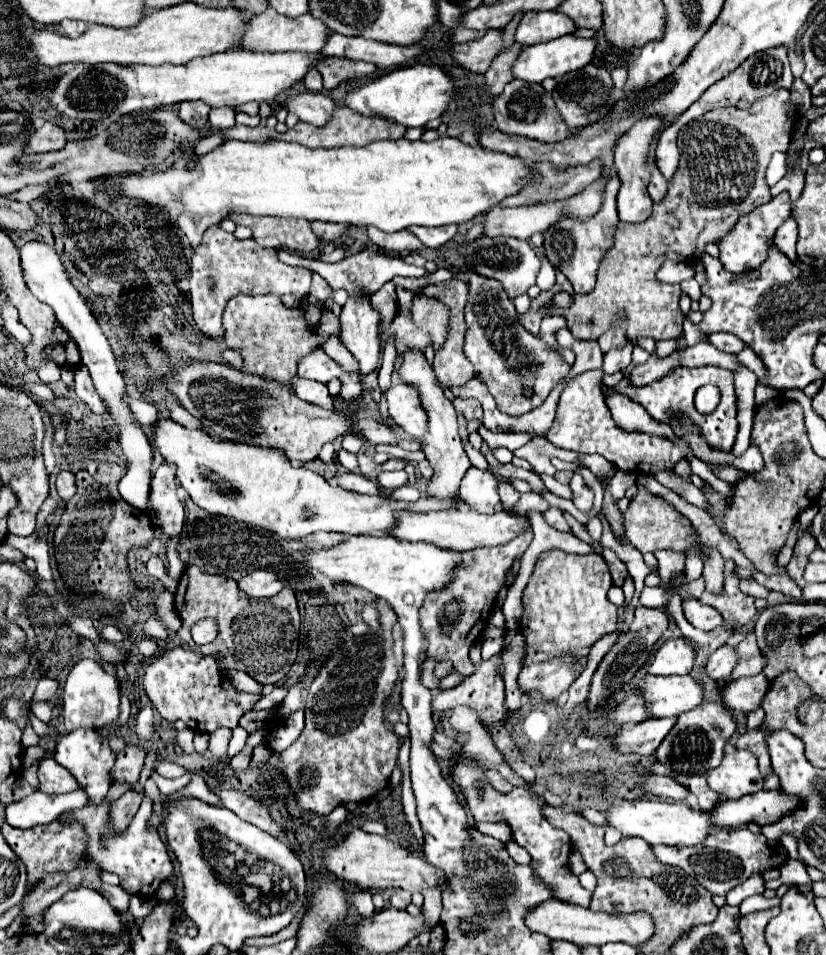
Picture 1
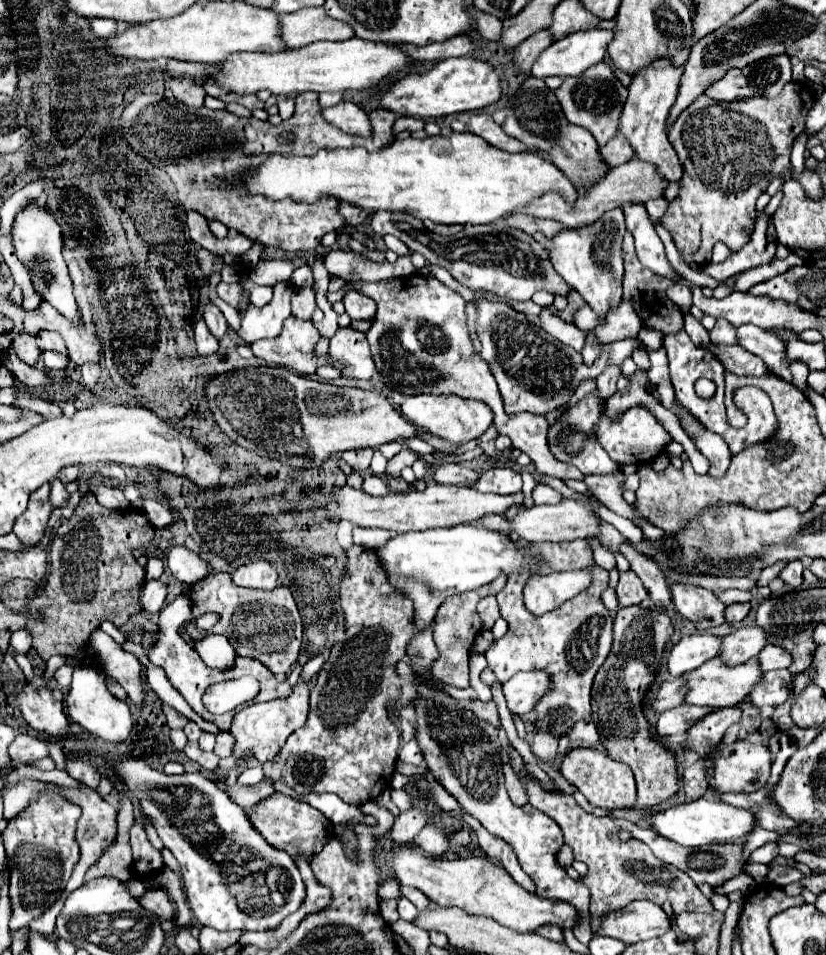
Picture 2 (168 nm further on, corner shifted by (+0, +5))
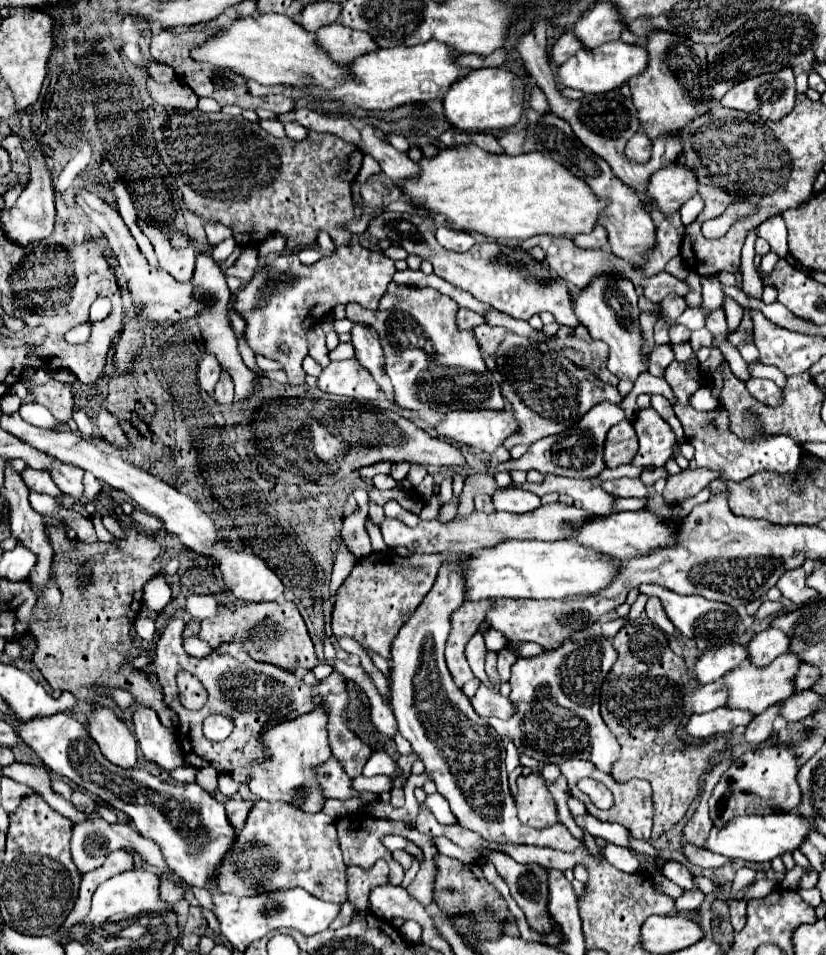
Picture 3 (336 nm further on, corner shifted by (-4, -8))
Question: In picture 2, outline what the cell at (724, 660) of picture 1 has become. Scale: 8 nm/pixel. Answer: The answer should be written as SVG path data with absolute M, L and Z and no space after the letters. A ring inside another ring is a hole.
M756 625L740 627L730 635L722 637L722 651L718 657L726 665L740 665L756 657L764 645L766 645L766 635L760 627Z

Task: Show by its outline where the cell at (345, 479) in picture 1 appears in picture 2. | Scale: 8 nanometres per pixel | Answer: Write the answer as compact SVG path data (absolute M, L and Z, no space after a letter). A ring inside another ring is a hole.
M366 473L364 481L362 481L362 491L366 491L368 495L386 495L388 493L388 485L384 483L382 477L374 475L374 473Z

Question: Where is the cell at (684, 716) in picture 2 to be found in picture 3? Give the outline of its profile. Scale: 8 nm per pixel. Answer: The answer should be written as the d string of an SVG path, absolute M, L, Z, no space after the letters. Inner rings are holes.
M716 708L706 714L694 714L686 726L686 732L694 738L706 740L722 734L730 734L736 726L746 726L754 718L752 712L742 712L736 708Z

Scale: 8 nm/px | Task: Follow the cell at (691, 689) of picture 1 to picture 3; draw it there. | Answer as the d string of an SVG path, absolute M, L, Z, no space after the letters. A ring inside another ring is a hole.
M786 652L786 654L778 656L774 662L770 662L768 666L762 666L762 668L758 668L756 664L750 664L750 662L734 668L730 674L724 676L724 684L728 686L728 694L730 694L726 706L748 710L752 714L760 714L768 706L790 698L796 692L794 678L798 674L800 664L802 664L802 660L794 652Z

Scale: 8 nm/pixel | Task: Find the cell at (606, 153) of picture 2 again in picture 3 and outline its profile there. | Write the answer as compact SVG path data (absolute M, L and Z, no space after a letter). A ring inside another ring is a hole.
M636 132L632 140L626 144L626 156L634 162L648 162L650 160L650 150L652 150L652 140L644 132Z

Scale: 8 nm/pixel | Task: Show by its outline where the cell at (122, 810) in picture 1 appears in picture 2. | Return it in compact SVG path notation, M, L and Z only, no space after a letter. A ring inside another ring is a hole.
M150 887L138 901L152 913L156 913L162 919L172 919L174 917L174 907L172 901L168 899L166 891L162 887Z

